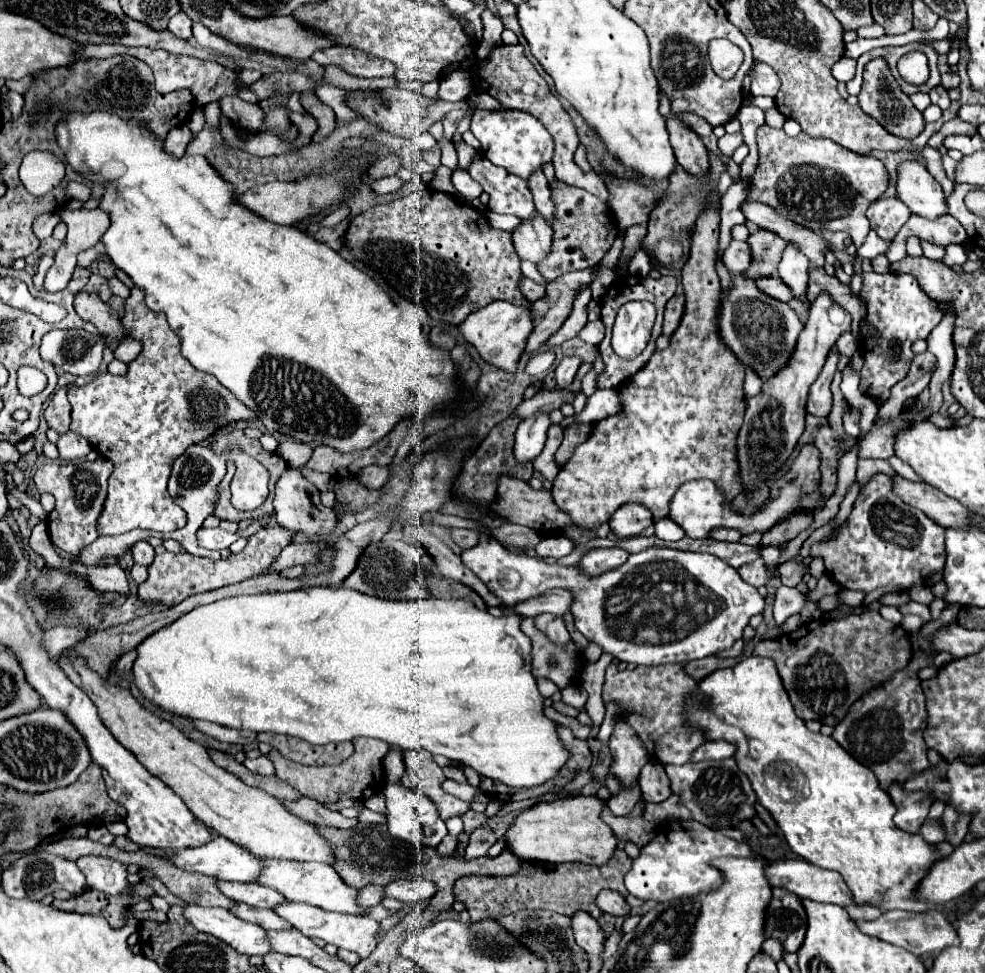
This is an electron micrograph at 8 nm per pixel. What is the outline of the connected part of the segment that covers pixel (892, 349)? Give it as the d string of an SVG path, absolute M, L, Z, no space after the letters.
M865 273L861 297L867 299L867 323L875 327L877 335L859 339L859 349L865 359L859 389L881 407L891 395L891 387L899 383L911 367L915 357L911 345L917 339L927 339L927 335L939 325L943 313L939 313L939 305L919 289L915 277L905 273Z

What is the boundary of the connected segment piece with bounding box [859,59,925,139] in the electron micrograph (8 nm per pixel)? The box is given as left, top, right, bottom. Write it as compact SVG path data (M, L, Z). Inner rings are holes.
M873 59L867 67L865 67L865 81L859 93L859 107L865 115L873 117L887 133L895 135L895 137L903 137L903 139L915 139L923 129L925 129L925 119L923 115L913 107L911 99L899 89L897 81L893 79L885 59Z

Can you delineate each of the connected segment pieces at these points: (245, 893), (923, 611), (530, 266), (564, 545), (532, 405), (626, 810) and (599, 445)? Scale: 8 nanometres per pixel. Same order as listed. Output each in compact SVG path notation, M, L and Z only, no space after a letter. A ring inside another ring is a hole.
M219 881L219 889L227 893L229 899L251 905L251 907L267 907L275 909L275 905L281 905L287 901L279 891L263 887L263 885L239 885L239 883L229 883L229 881Z
M909 601L909 603L905 603L905 605L901 605L899 607L899 611L903 613L903 615L919 615L919 617L923 617L923 619L931 619L931 615L929 615L929 607L927 605L923 605L923 603L917 603L917 601Z
M530 261L521 262L521 273L523 273L525 277L533 279L533 281L543 281L543 283L547 285L547 279L543 279L543 277L539 275L539 271L537 271L536 265Z
M545 537L541 539L541 543L535 547L537 555L541 557L553 557L553 559L559 559L559 557L565 557L573 551L575 543L567 537Z
M555 389L555 391L539 391L533 399L527 399L523 401L515 415L521 417L521 419L527 419L531 417L533 413L539 413L539 411L553 411L553 409L561 409L561 405L565 403L573 403L575 399L575 393L569 391L569 389Z
M635 781L633 785L623 787L615 797L611 797L607 805L613 815L629 815L639 801L641 801L641 789L639 789L639 783Z
M715 191L711 197L707 197L707 205L695 221L691 253L683 267L683 289L687 299L685 315L679 329L671 337L671 345L665 351L655 351L649 363L619 387L623 401L621 413L595 423L591 437L575 449L573 457L553 481L551 493L555 503L569 513L581 529L599 527L601 523L609 521L611 515L625 503L643 503L653 511L653 521L659 521L667 515L667 505L679 485L691 479L711 479L719 489L725 491L729 499L735 499L743 489L737 463L737 433L745 415L745 367L715 333L715 313L719 313L721 301L721 285L715 271L717 249L719 193Z

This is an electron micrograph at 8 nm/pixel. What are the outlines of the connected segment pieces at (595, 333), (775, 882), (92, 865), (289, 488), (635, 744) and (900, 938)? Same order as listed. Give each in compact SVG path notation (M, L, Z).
M601 320L595 321L595 323L587 323L581 331L579 331L579 339L583 339L585 343L591 343L591 345L599 345L605 335L605 327Z
M801 859L769 863L767 879L773 887L789 889L801 899L811 899L819 903L835 903L841 907L853 905L851 891L847 889L839 873L819 869Z
M79 857L77 859L79 869L87 877L87 885L91 889L109 893L109 895L119 895L125 893L129 883L127 883L127 867L119 861L113 861L109 857Z
M287 469L279 481L275 483L275 519L279 525L287 529L295 529L311 537L311 541L325 541L325 537L333 531L337 523L337 515L333 509L325 507L319 499L319 489L307 481L299 469Z
M617 721L615 729L609 739L613 763L611 763L611 773L615 773L621 781L621 785L631 783L635 775L639 775L641 767L649 761L647 749L643 749L643 741L631 733L631 727L627 727L627 721Z
M931 909L929 913L907 913L907 911L887 911L883 913L879 919L873 921L865 921L865 919L857 919L855 925L859 927L861 933L869 935L869 937L877 937L885 943L903 947L915 955L923 955L923 953L933 953L933 951L941 951L949 945L957 945L959 937L955 933L955 927L947 921L947 917L937 911Z

